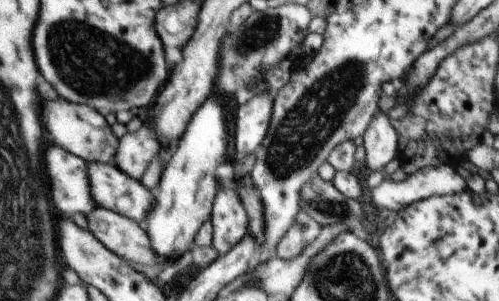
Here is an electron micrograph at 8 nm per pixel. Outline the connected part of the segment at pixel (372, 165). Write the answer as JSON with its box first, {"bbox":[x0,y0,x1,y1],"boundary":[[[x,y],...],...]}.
{"bbox":[361,113,397,179],"boundary":[[[385,113],[372,117],[362,137],[364,158],[361,160],[361,179],[383,167],[396,157],[397,136]]]}

